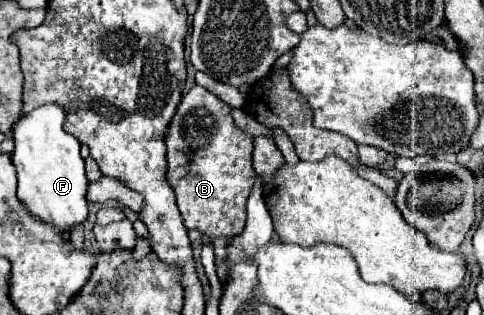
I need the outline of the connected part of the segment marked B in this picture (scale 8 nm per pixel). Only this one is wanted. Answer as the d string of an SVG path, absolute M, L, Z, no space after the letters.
M193 86L171 118L165 142L165 178L177 196L185 228L195 228L211 240L241 234L245 226L245 204L257 174L251 166L253 136L233 122L231 108L205 88Z

